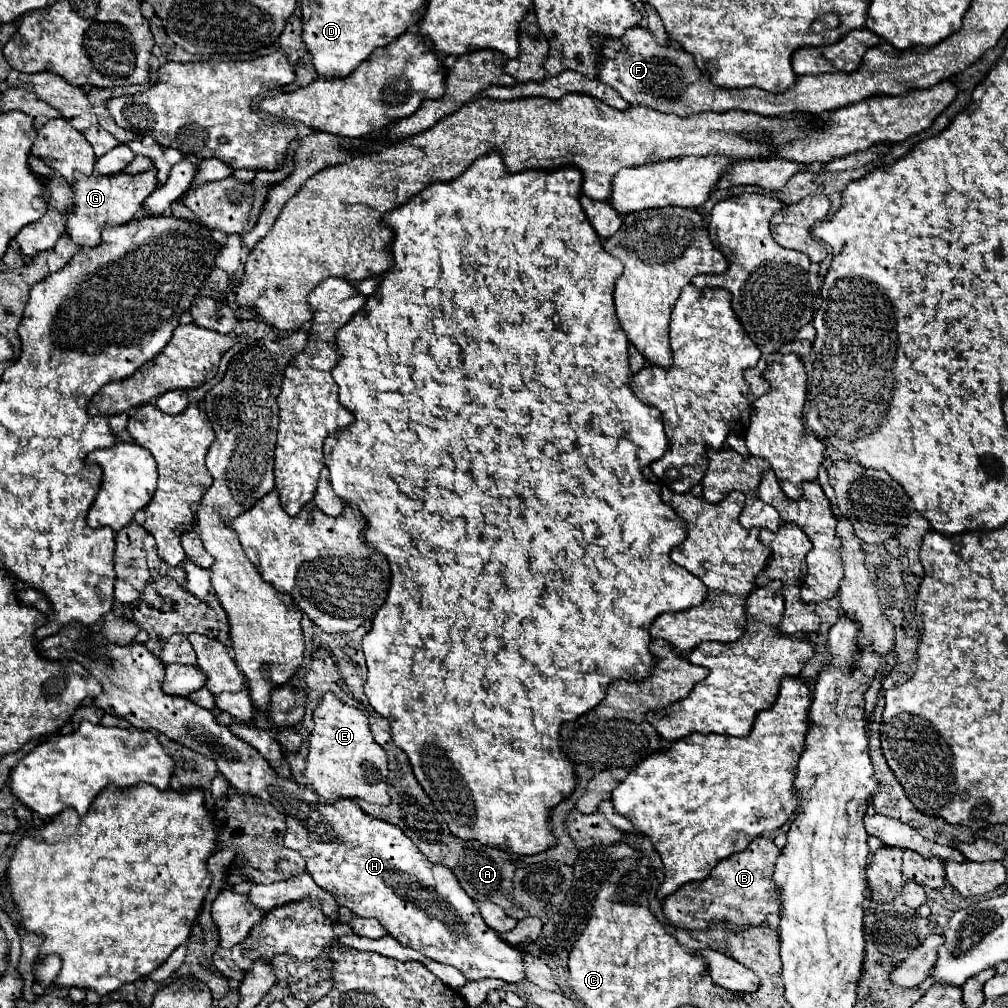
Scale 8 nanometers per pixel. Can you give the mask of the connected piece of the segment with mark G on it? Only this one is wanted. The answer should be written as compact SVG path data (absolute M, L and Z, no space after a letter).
M148 170L142 174L112 174L112 176L78 176L72 184L74 206L66 212L66 234L68 238L84 246L96 246L100 242L100 232L104 228L122 226L132 220L144 198L156 188L156 170Z

